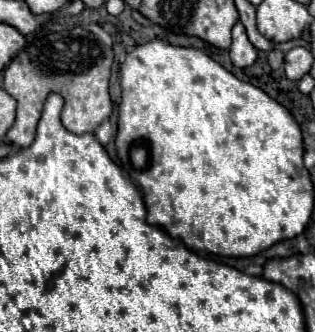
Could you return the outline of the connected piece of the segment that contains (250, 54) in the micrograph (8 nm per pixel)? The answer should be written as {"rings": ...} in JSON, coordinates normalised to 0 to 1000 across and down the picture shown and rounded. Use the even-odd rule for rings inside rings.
{"rings":[[[768,69],[737,81],[737,136],[730,136],[730,178],[749,202],[794,202],[813,184],[813,148],[787,123],[781,87]]]}

